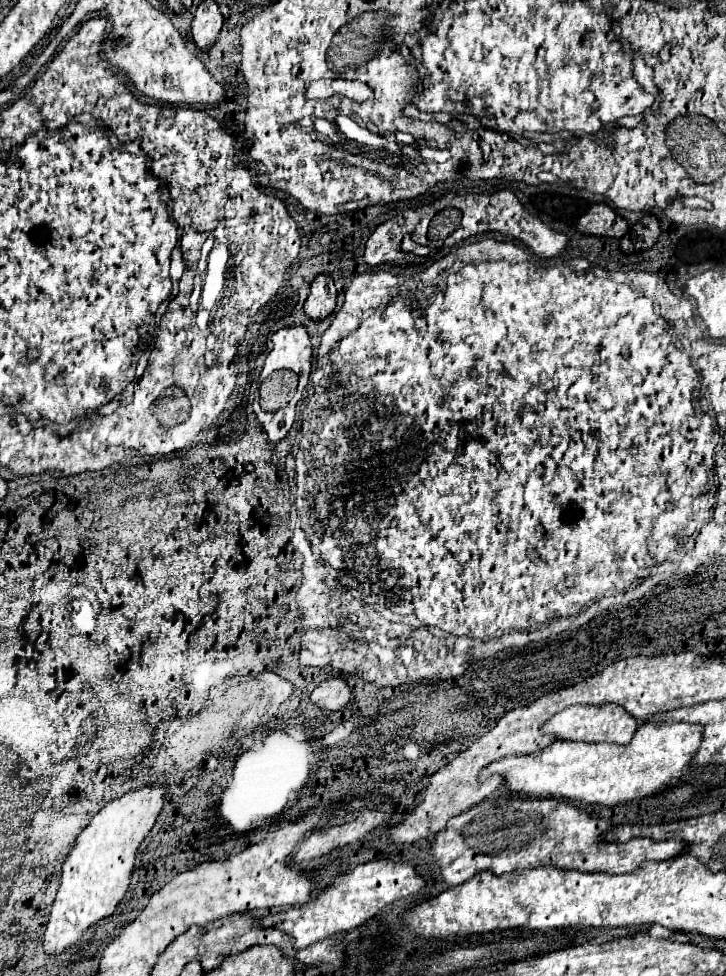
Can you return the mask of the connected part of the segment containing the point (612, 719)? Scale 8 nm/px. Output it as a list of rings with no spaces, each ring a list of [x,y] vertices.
[[[601,704],[601,706],[569,706],[561,710],[557,716],[547,720],[541,726],[541,732],[549,732],[561,740],[571,742],[611,742],[611,744],[629,744],[637,730],[637,720],[629,716],[617,704]]]

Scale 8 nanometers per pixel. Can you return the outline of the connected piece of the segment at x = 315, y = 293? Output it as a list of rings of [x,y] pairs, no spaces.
[[[319,274],[311,282],[309,298],[305,300],[305,314],[311,320],[323,320],[327,318],[335,308],[335,296],[337,290],[333,286],[333,278],[329,274]]]

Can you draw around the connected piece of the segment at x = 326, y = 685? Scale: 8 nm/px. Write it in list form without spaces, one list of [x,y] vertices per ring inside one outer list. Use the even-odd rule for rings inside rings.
[[[329,678],[311,692],[311,700],[325,710],[341,710],[351,700],[351,688],[341,678]]]

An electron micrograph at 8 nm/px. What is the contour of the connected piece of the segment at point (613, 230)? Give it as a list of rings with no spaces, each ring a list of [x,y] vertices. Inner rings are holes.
[[[605,202],[595,204],[595,208],[589,208],[581,218],[579,218],[579,230],[583,234],[595,234],[595,236],[615,236],[621,238],[627,230],[629,224],[625,218],[615,214]]]

